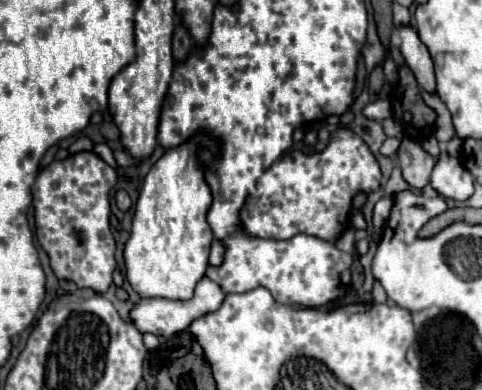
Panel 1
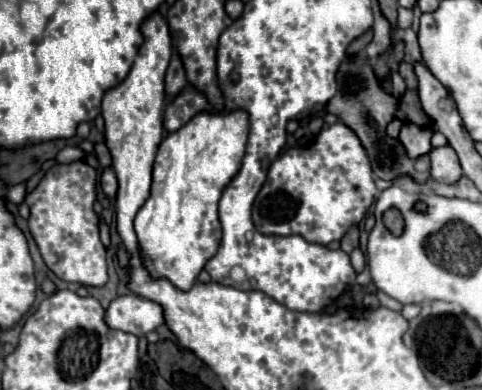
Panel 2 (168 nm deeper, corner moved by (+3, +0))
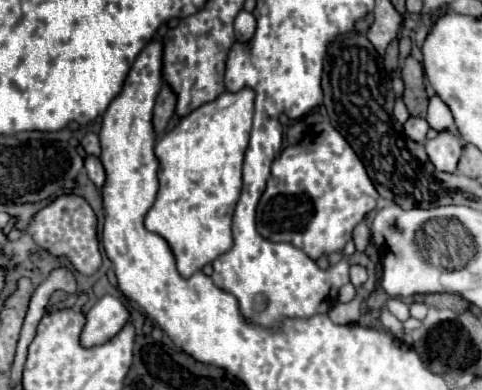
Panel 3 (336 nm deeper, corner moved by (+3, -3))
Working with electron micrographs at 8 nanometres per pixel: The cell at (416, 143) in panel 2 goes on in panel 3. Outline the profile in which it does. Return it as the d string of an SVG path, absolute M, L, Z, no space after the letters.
M409 117L407 123L403 125L403 129L405 129L405 135L409 139L413 139L415 143L425 143L427 131L429 131L429 123L425 119L419 119L419 117Z

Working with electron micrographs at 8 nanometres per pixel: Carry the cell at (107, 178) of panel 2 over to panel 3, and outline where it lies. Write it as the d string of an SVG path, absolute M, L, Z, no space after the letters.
M87 157L85 159L85 169L87 169L87 175L89 179L97 185L97 187L103 187L105 185L105 169L101 165L101 161L97 157Z

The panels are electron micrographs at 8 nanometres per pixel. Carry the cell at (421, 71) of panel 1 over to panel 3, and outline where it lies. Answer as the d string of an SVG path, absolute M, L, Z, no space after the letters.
M433 95L429 99L429 107L427 107L427 123L429 127L433 127L435 131L451 131L455 133L455 119L451 115L451 109L447 107L447 103L439 97Z

